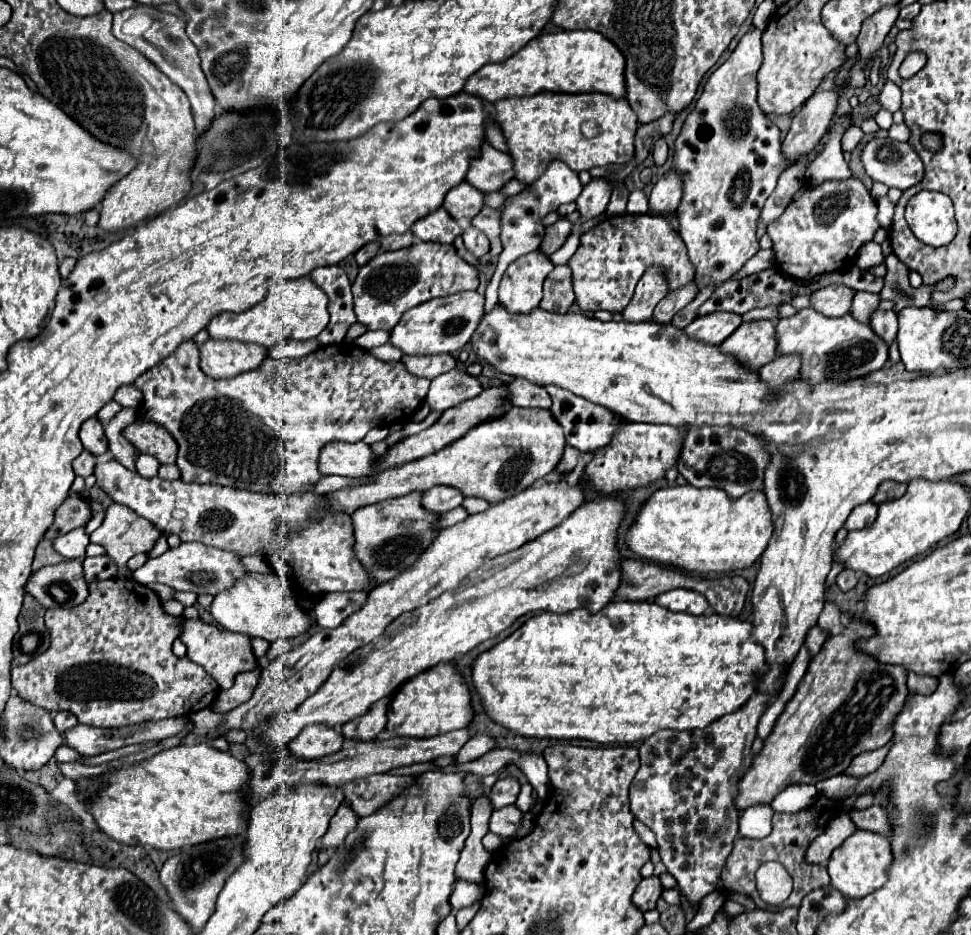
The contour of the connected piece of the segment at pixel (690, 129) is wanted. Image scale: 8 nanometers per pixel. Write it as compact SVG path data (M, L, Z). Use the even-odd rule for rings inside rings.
M752 25L750 31L738 41L738 47L732 51L732 55L710 75L702 95L698 97L674 141L672 169L676 169L682 179L682 201L674 213L680 223L680 237L688 249L690 263L696 269L694 283L698 289L722 285L732 275L736 275L742 265L760 249L756 241L756 221L764 201L774 191L784 169L792 167L794 163L808 161L806 155L800 155L796 161L788 161L784 157L780 147L780 131L758 105L756 73L764 61L762 35L764 31Z

